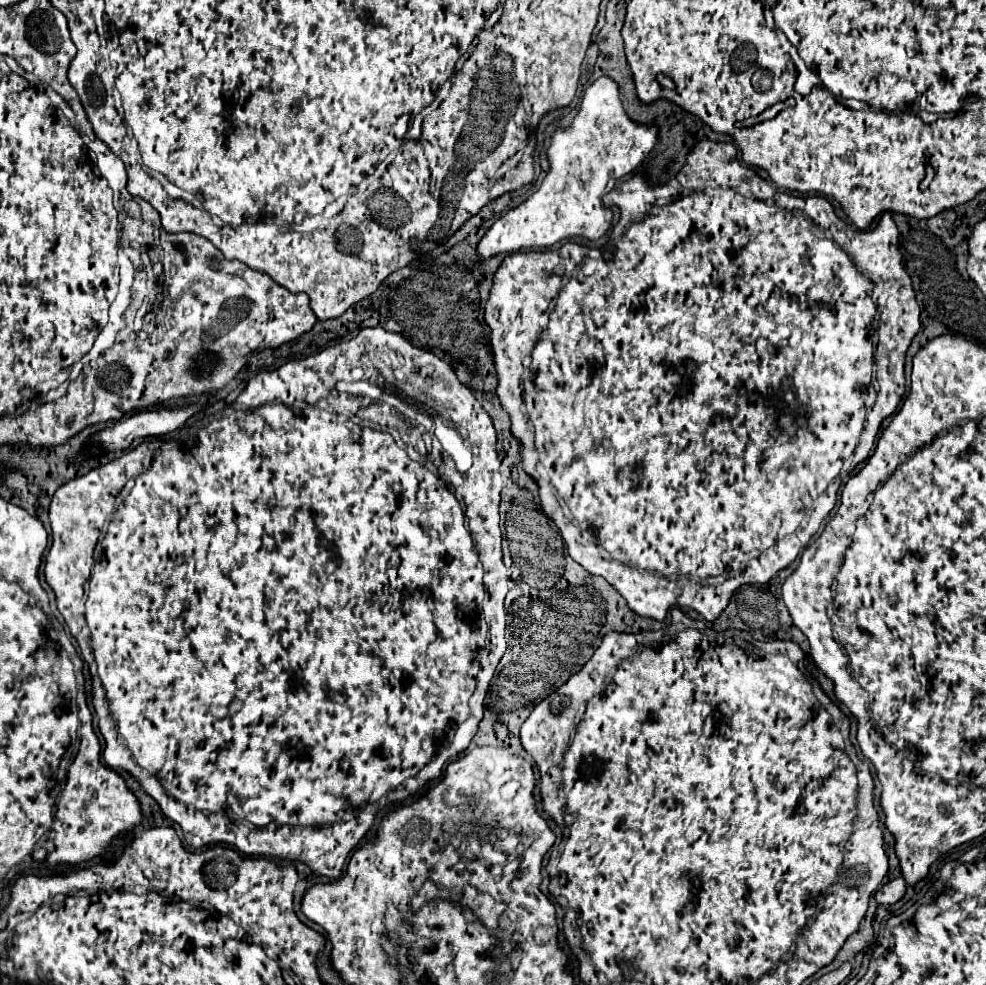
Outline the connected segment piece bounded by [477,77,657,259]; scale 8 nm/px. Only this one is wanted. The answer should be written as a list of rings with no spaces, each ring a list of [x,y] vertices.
[[[599,77],[583,97],[581,113],[569,129],[559,129],[547,151],[551,169],[541,189],[525,203],[505,213],[493,223],[477,245],[477,253],[489,259],[497,253],[515,253],[521,249],[547,249],[561,239],[585,235],[599,239],[611,227],[613,211],[603,205],[605,185],[613,179],[633,173],[657,143],[657,127],[633,123],[619,99],[613,79]]]

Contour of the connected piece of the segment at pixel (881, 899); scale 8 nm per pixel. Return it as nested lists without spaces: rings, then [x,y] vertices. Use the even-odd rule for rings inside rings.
[[[897,877],[897,879],[881,885],[881,887],[875,891],[875,901],[877,901],[879,905],[893,905],[893,903],[897,903],[897,901],[903,897],[905,889],[907,889],[905,881],[901,881],[901,877]]]

